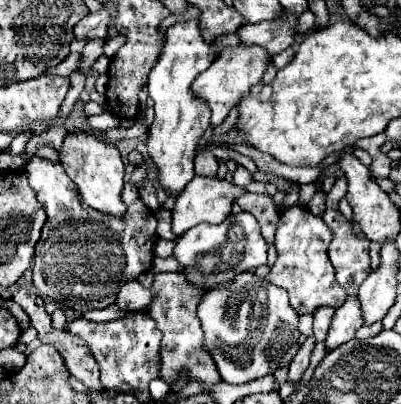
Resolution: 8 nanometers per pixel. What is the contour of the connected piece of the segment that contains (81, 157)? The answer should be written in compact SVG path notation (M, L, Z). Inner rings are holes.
M75 132L75 134L67 134L61 154L59 154L59 160L65 168L65 172L69 174L69 178L77 184L85 204L89 204L91 208L95 208L103 214L111 214L111 216L125 214L127 208L121 198L125 166L123 166L119 150L115 146L111 146L103 140L97 140L85 132Z

